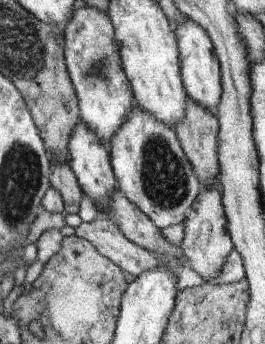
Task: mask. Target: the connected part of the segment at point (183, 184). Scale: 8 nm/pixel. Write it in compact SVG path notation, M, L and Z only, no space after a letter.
M135 104L129 119L110 140L109 149L119 188L158 229L179 224L186 218L190 204L199 195L201 183L195 178L196 173L182 151L174 129Z

